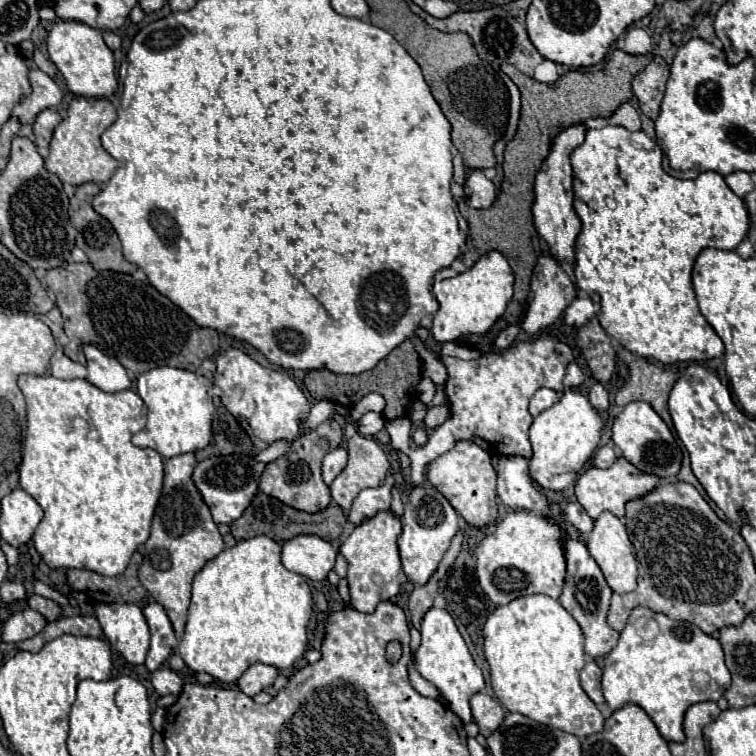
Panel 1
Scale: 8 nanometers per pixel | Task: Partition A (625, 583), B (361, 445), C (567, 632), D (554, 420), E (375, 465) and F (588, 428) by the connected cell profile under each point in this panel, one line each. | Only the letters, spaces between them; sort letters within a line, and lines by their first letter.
A
B E
C
D F

